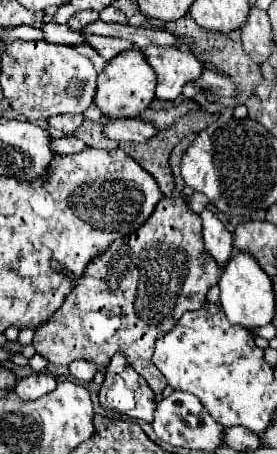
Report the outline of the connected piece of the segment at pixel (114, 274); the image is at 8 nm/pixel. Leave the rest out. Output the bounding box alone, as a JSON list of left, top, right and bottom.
[32,197,218,393]

